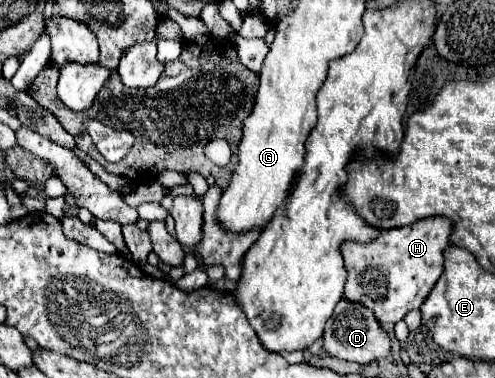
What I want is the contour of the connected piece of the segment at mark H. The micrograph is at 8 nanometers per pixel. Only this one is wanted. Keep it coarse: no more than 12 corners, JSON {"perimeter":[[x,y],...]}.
{"perimeter":[[451,221],[345,241],[343,299],[381,325],[419,309],[443,273]]}

